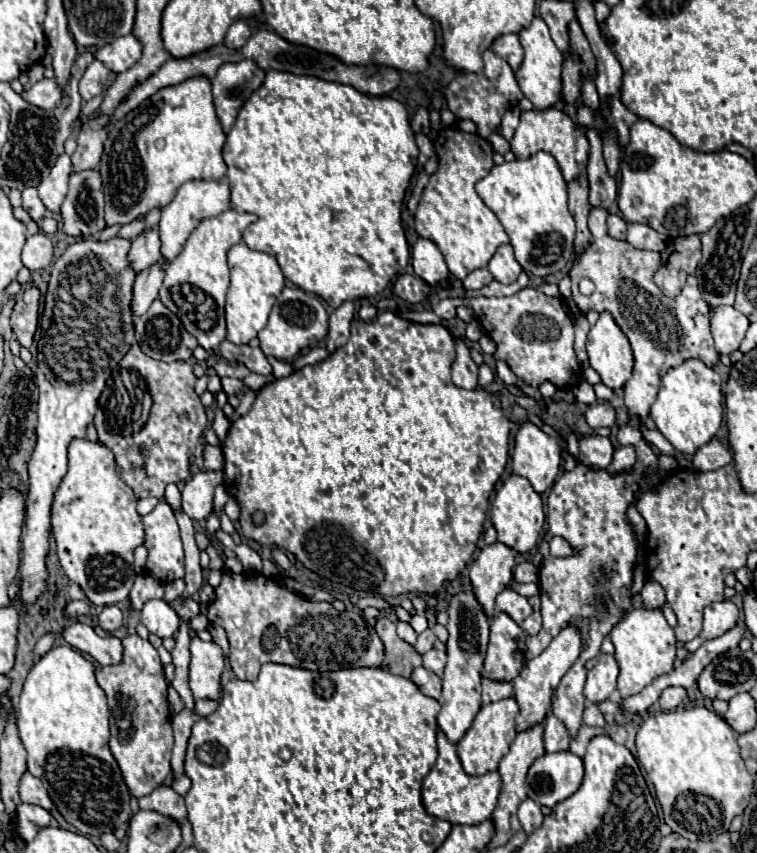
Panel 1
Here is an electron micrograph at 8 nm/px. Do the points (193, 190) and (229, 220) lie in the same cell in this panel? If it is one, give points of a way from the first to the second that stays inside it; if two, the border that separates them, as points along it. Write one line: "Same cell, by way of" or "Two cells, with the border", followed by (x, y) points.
Two cells, with the border (165, 263), (174, 261), (180, 255), (188, 237), (204, 219), (216, 217), (216, 215), (220, 215), (220, 213), (224, 213), (224, 211), (232, 207)

